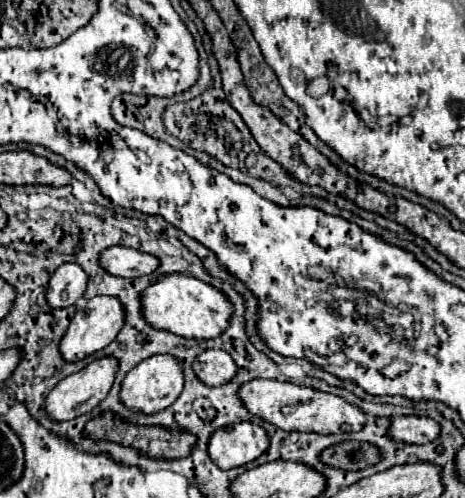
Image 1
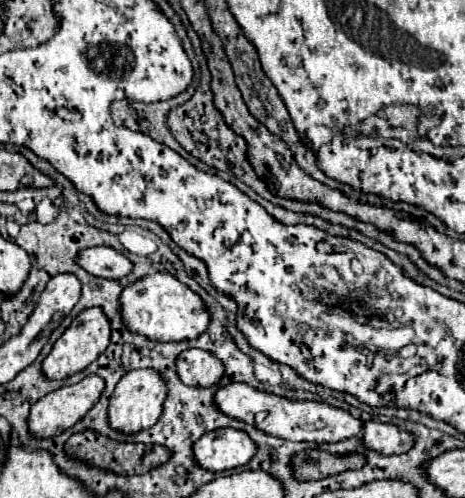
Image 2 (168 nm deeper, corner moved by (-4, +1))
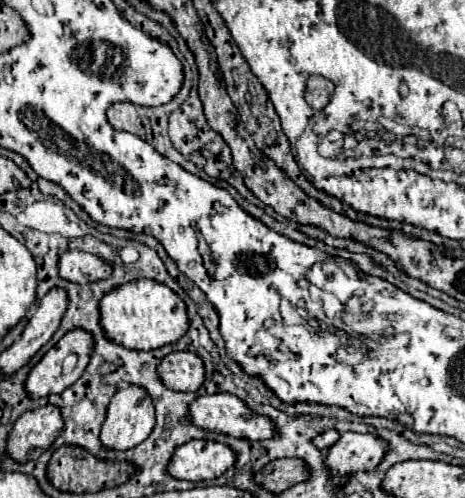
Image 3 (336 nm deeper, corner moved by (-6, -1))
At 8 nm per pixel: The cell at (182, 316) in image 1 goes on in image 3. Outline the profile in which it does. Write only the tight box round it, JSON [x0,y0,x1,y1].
[99,278,189,350]

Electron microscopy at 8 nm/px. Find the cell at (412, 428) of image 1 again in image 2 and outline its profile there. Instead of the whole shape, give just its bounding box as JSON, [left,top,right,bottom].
[361,422,413,454]

